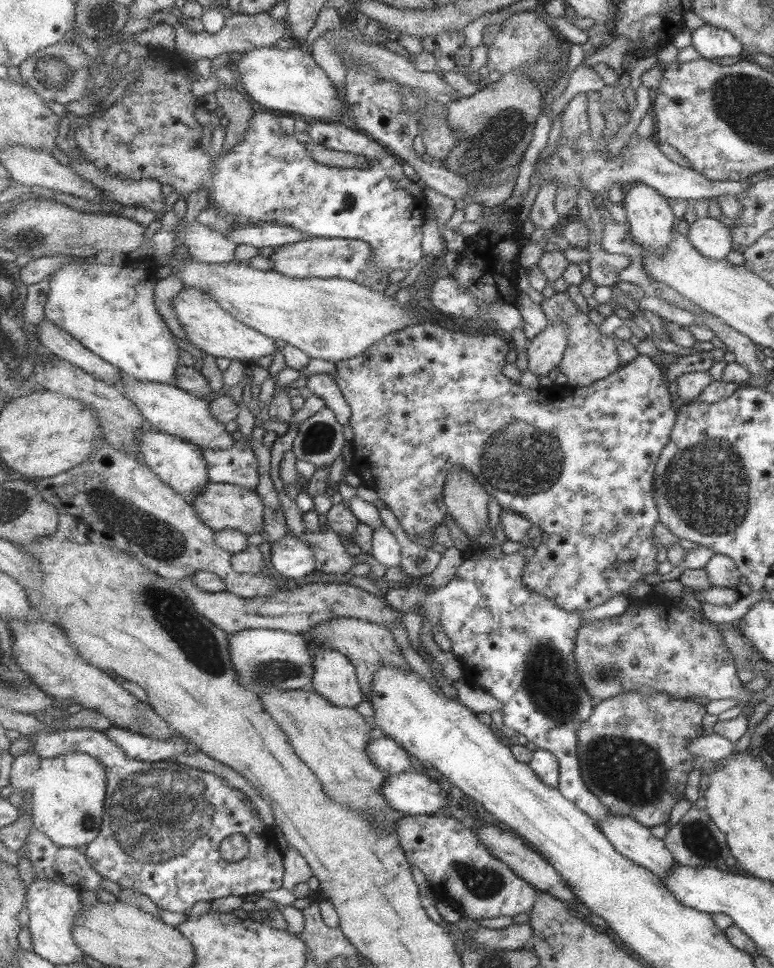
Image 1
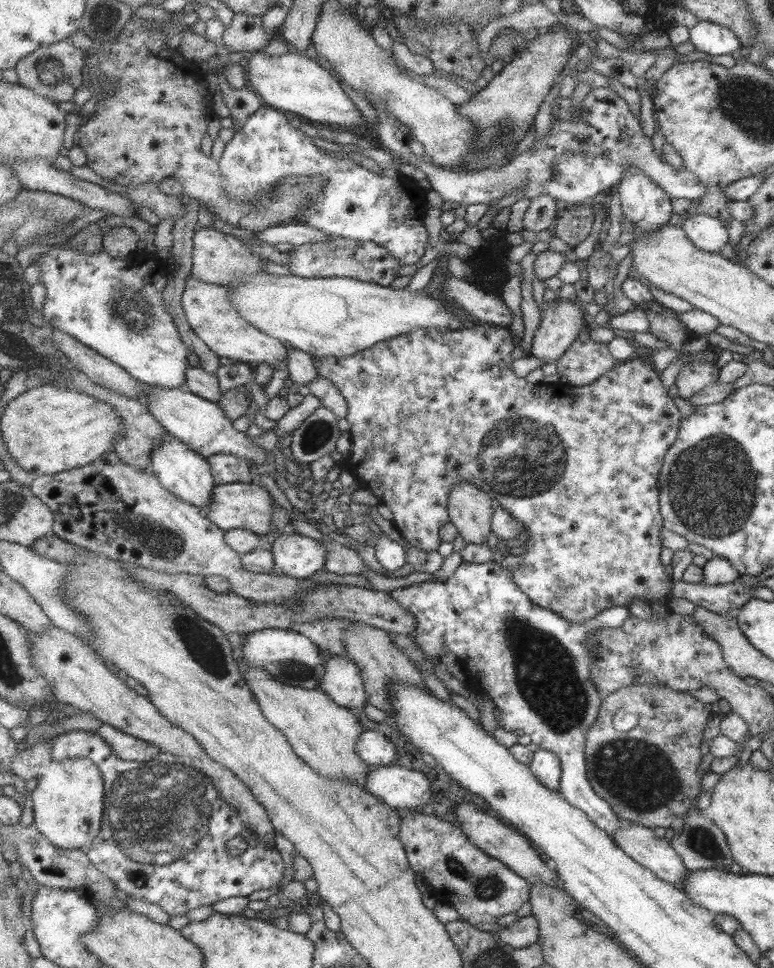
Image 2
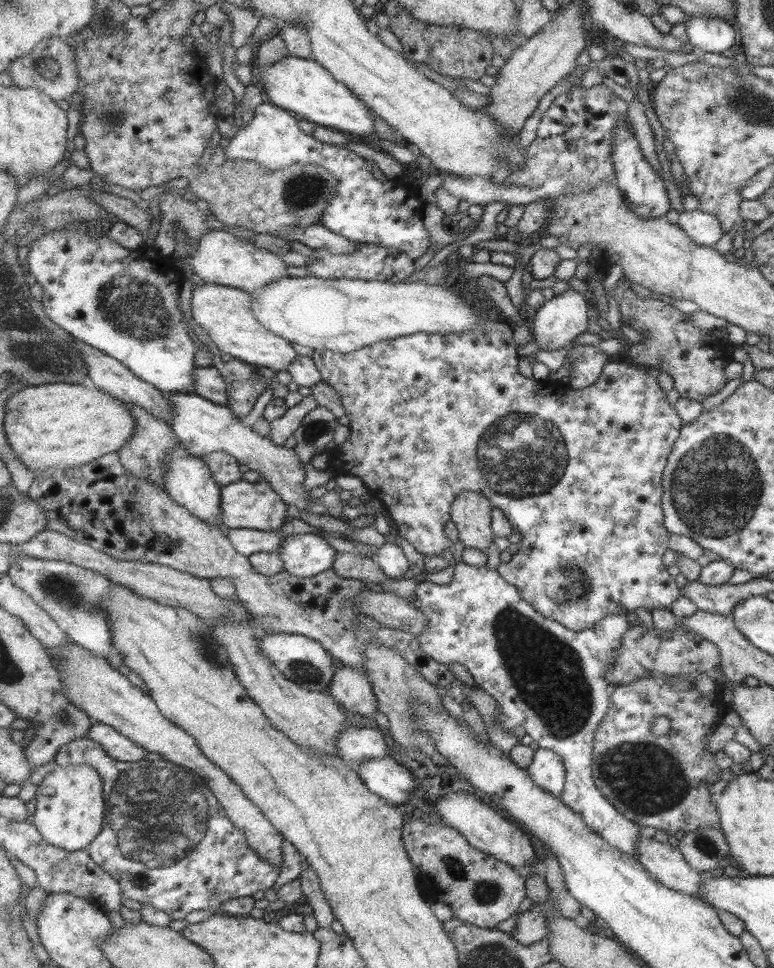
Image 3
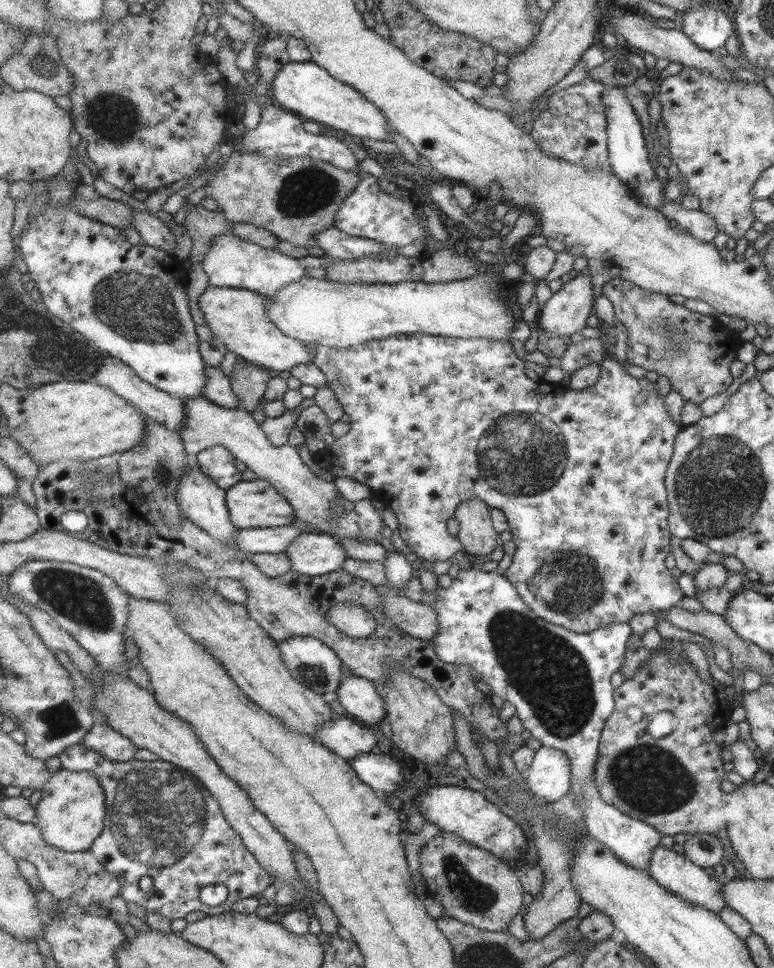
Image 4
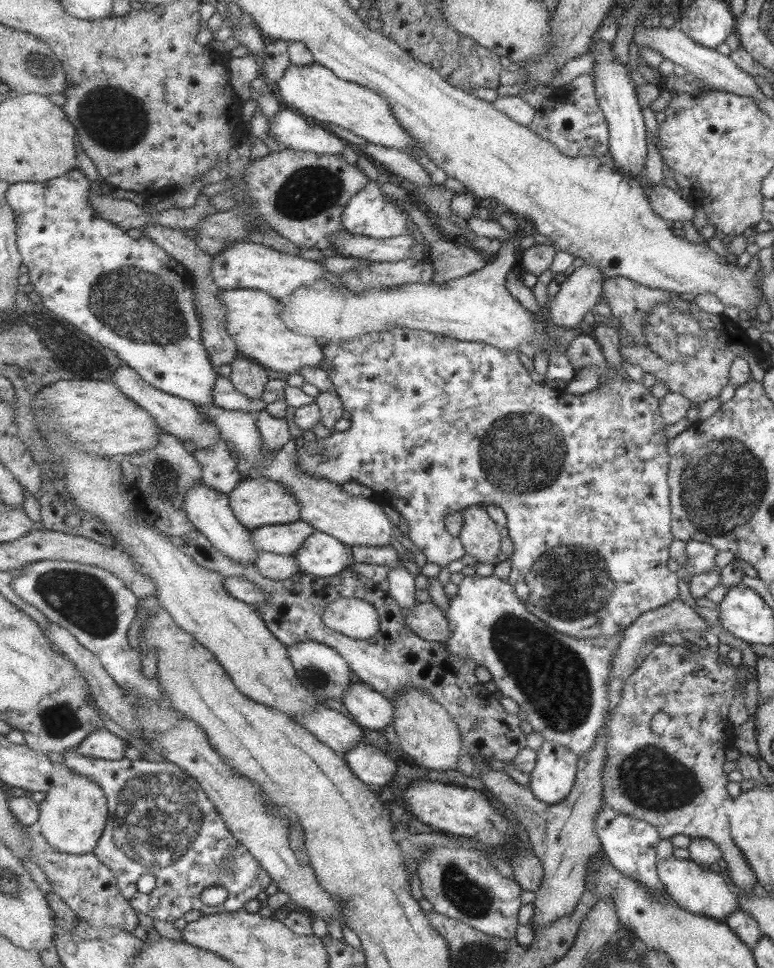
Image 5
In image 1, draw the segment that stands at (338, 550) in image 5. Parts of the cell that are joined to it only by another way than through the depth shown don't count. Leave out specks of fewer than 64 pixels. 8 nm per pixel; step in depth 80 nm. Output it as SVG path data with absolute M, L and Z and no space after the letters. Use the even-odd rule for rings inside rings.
M287 534L271 544L270 562L287 579L303 579L316 570L315 551L304 540Z

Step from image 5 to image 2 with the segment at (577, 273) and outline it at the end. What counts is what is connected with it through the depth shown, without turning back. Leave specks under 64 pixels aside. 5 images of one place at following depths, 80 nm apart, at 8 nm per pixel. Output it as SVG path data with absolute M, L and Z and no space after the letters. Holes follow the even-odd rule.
M560 299L555 306L543 305L541 328L535 335L531 354L544 364L555 363L584 324L579 306L573 301Z

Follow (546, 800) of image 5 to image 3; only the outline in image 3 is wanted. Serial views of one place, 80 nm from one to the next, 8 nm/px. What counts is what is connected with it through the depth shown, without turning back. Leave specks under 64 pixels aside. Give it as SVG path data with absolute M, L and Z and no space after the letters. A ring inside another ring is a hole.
M539 747L528 771L542 789L559 796L564 788L564 764L556 753Z

